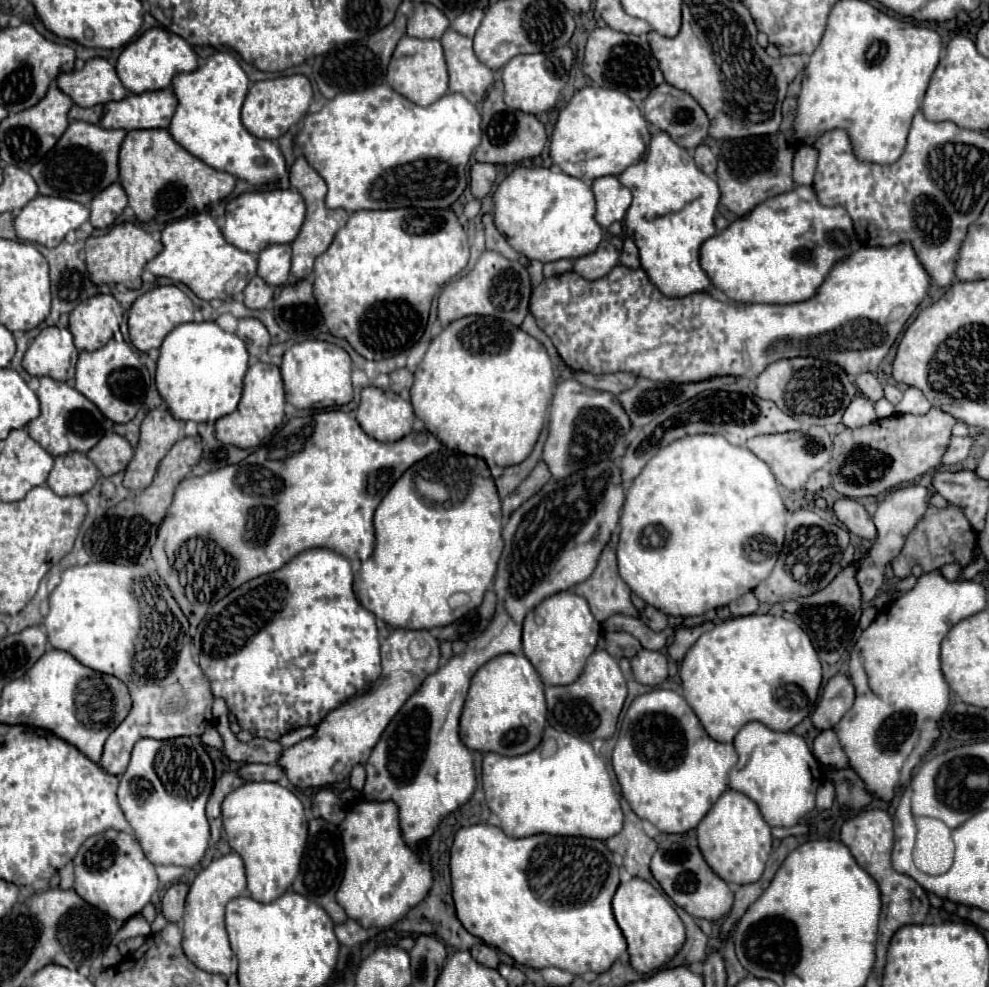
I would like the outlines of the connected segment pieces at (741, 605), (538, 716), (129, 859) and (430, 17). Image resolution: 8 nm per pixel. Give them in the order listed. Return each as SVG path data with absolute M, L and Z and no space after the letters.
M751 592L745 594L741 600L737 598L729 604L729 610L733 616L749 616L749 614L755 614L757 608L759 608L759 600Z
M501 654L481 666L473 676L461 714L459 736L469 750L519 756L539 746L545 718L543 682L531 662L523 654Z
M107 830L91 836L73 858L75 864L75 892L87 902L109 914L115 920L129 920L139 914L157 892L159 878L155 866L145 858L139 842L129 832Z
M415 4L415 14L407 24L407 34L413 38L441 38L449 28L445 14L433 4Z

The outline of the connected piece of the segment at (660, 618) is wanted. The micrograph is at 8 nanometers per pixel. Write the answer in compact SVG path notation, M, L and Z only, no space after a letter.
M645 606L643 612L641 612L641 618L647 620L647 626L653 630L653 632L661 632L667 628L667 616L661 614L657 608L653 606Z

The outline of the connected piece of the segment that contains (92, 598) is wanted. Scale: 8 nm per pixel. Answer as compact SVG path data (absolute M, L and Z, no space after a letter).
M95 562L85 566L71 566L61 574L59 586L51 592L49 614L45 618L47 636L53 648L69 652L87 668L117 676L131 692L133 708L129 716L113 730L105 742L105 750L99 766L115 776L121 776L129 764L131 750L141 738L177 738L177 736L201 736L207 726L211 726L211 704L213 696L209 690L209 680L201 668L193 662L191 652L133 652L135 638L141 628L141 606L133 594L135 574L139 566L119 566L111 562Z

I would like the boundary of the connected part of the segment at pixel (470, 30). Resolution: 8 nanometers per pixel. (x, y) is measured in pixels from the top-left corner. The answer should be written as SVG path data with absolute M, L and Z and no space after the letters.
M475 8L473 12L463 12L461 16L457 16L457 20L453 20L451 28L463 36L473 36L475 30L479 28L483 16L485 16L485 10L479 10L479 8Z

